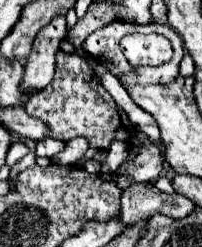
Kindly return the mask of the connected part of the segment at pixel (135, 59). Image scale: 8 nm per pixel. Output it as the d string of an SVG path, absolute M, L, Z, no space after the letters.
M126 35L120 41L126 59L132 67L161 66L171 60L173 49L162 35Z

